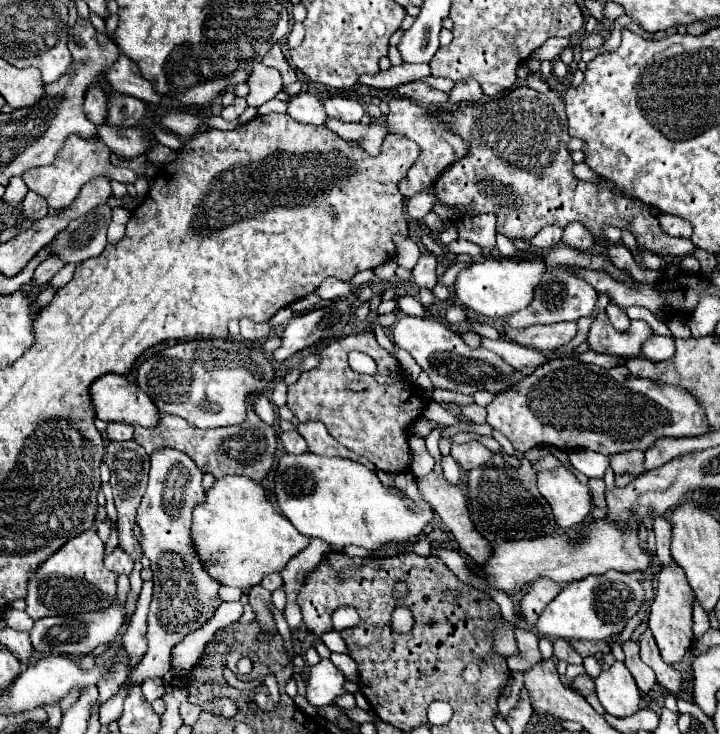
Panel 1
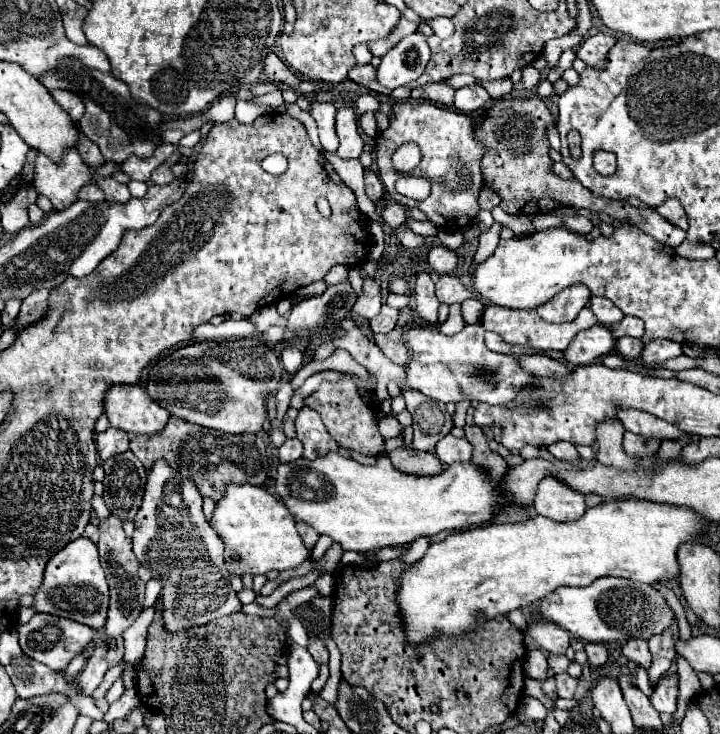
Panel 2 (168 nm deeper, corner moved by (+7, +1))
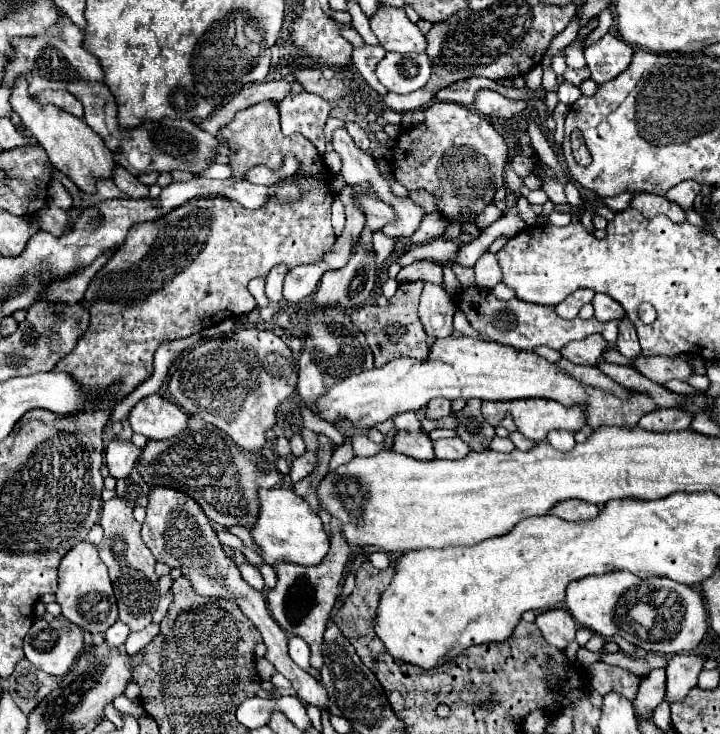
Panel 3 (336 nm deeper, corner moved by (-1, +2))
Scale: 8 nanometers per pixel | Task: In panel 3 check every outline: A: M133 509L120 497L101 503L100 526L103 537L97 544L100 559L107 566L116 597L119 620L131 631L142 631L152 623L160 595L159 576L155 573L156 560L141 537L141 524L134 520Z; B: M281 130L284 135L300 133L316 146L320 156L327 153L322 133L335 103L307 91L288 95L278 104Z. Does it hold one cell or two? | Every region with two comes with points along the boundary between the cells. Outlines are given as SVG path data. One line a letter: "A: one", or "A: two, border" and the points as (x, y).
A: one
B: one

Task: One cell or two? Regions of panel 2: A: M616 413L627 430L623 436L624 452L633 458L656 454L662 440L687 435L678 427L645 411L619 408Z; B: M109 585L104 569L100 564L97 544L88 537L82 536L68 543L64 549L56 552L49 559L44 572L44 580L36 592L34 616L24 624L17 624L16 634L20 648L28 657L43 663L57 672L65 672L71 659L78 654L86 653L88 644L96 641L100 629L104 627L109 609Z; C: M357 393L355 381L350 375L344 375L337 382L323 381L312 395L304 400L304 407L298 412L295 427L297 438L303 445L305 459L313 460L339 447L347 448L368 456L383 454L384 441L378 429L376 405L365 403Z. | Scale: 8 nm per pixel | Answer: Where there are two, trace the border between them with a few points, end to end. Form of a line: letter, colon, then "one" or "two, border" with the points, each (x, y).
A: two, border (627, 430), (647, 438), (658, 437), (661, 440)
B: two, border (37, 612), (48, 612), (70, 618), (90, 626), (98, 633)
C: two, border (304, 406), (311, 406), (319, 414), (325, 430), (339, 446)

